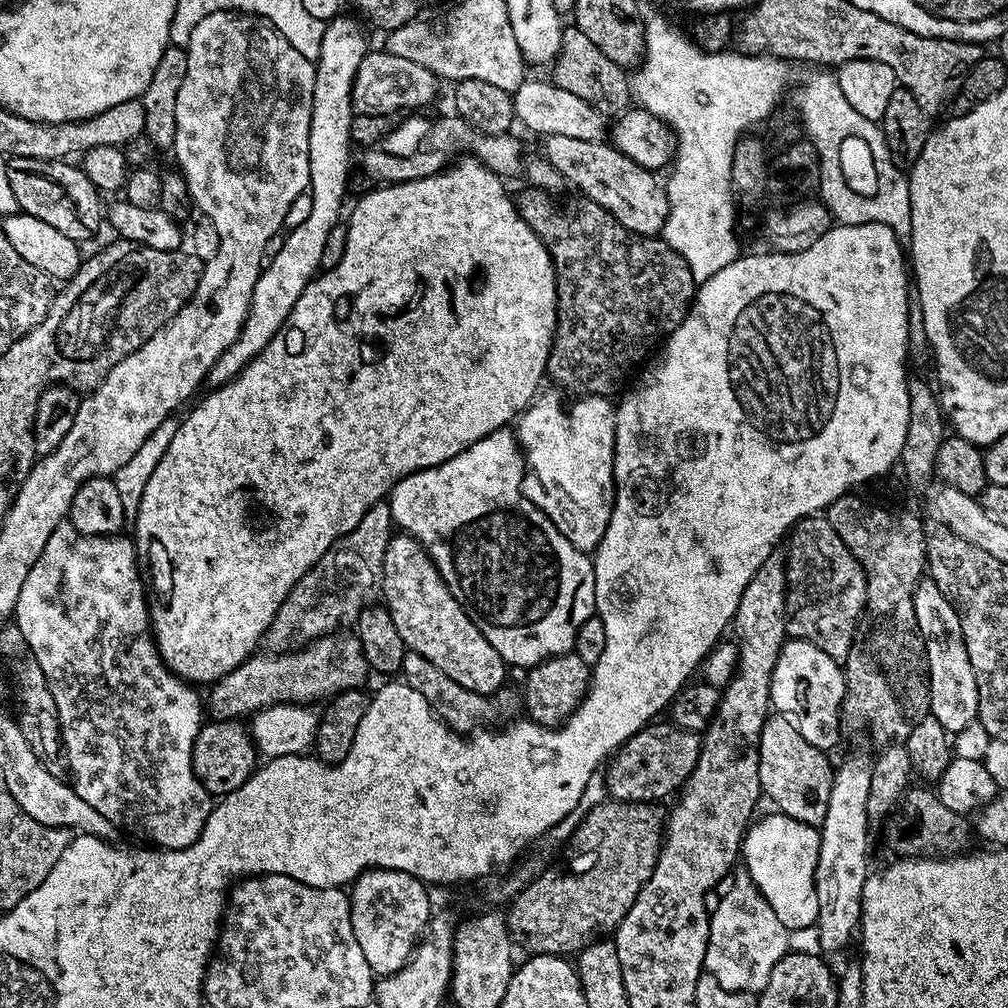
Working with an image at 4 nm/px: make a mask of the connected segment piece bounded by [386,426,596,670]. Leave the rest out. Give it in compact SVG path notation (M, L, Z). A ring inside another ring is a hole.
M505 426L494 430L486 438L474 442L462 454L442 462L437 468L424 468L420 472L412 472L406 478L402 478L387 497L386 503L392 511L392 523L401 533L414 537L420 545L430 554L430 558L436 564L437 570L442 574L450 594L466 610L466 614L482 630L486 642L498 650L505 665L517 664L521 670L535 668L544 660L552 656L564 656L576 647L576 635L584 622L591 618L596 611L596 595L594 594L594 570L592 569L593 557L587 552L579 552L563 534L550 522L550 518L524 493L524 453L520 447L520 441L516 439L516 433L511 427Z

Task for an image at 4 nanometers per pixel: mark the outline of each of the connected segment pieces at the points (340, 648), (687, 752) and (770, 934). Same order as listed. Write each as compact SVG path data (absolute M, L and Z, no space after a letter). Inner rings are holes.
M344 634L322 636L303 650L252 655L245 664L239 664L233 672L207 689L206 708L212 711L211 719L251 718L264 708L273 708L276 704L308 706L316 702L312 700L324 702L340 692L360 688L363 680L370 676L362 642L355 634L340 635Z
M653 722L640 732L635 732L615 753L607 765L606 775L608 795L611 799L621 800L627 804L652 804L656 800L664 800L668 795L679 793L684 783L690 778L700 754L701 737L694 732L677 728L671 722Z
M737 871L735 876L736 881L729 886L728 893L711 909L709 942L706 946L703 971L716 979L718 986L726 990L759 994L766 986L766 982L770 982L770 970L774 970L774 966L778 966L780 959L789 955L790 930L782 926L782 922L778 922L778 914L770 910L770 902L766 902L766 898L748 876L747 871Z

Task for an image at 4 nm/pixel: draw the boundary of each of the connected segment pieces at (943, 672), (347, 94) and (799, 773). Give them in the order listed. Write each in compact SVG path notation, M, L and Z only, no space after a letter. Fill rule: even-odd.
M930 578L921 579L916 585L916 593L912 596L914 614L918 618L920 635L924 637L924 651L928 653L928 707L930 715L938 718L942 726L950 734L955 734L966 726L970 726L976 719L978 710L978 686L974 678L974 666L970 666L970 658L966 650L966 642L962 634L962 626L954 606L938 590L938 586Z
M341 14L327 21L322 36L320 57L314 62L316 77L314 78L314 102L312 103L312 117L310 118L310 182L308 183L312 193L310 215L307 216L306 222L301 222L299 226L287 229L282 242L282 250L274 257L274 262L270 263L270 266L261 268L260 277L252 295L252 308L244 319L244 325L236 341L224 351L222 358L218 358L218 362L209 372L207 379L209 385L221 386L234 379L280 333L290 310L294 310L298 298L302 298L308 283L316 279L321 271L322 246L326 246L326 238L330 238L330 230L335 224L341 223L340 207L344 204L344 191L348 188L348 167L352 164L352 151L354 151L352 135L350 134L354 115L352 87L354 86L354 78L358 74L358 66L362 66L362 58L366 58L370 51L368 36L364 33L365 25L359 19L356 20L351 20L347 14Z
M783 714L769 715L760 735L760 787L763 795L777 804L783 815L803 824L824 823L830 802L834 764L822 750L810 746L796 725Z

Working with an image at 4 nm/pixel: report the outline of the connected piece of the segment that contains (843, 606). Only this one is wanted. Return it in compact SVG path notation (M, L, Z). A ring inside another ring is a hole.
M823 515L807 516L800 521L790 533L791 540L792 549L786 552L787 635L810 642L830 654L830 658L842 662L848 656L868 597L864 567Z

